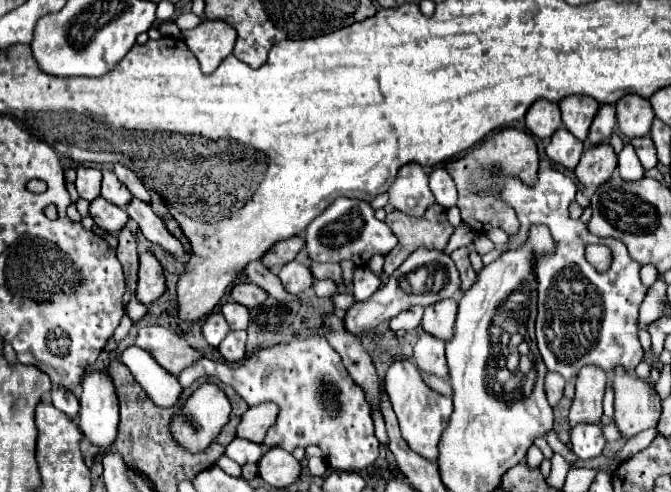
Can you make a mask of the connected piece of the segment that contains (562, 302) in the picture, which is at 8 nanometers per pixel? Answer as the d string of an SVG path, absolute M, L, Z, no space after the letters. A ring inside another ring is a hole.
M538 170L536 184L528 186L516 176L508 176L506 182L494 190L480 190L476 194L494 194L516 210L520 220L520 232L510 236L508 250L518 248L528 238L532 224L546 224L556 240L556 252L552 256L536 258L534 270L538 276L538 320L536 338L544 364L550 372L562 374L566 380L586 364L600 366L604 372L612 372L616 364L634 370L644 356L638 342L638 308L648 292L640 282L640 264L630 258L624 242L616 238L600 238L580 222L572 220L568 206L576 196L576 184L560 170ZM586 244L606 244L612 248L612 266L608 272L596 272L584 258Z

